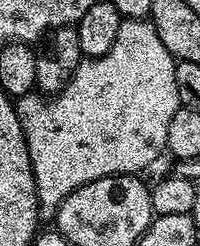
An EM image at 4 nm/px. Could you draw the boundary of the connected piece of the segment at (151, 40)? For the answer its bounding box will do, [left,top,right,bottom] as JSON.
[16,17,180,222]

